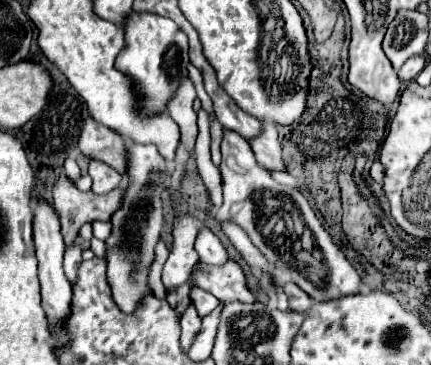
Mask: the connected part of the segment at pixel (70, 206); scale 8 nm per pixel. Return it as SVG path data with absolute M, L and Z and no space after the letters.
M59 176L53 188L53 206L61 218L61 234L65 244L73 244L79 228L85 222L109 220L113 212L121 208L121 198L125 194L123 186L113 188L109 194L93 194L81 192L73 180L67 176Z

